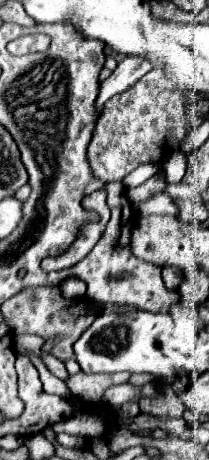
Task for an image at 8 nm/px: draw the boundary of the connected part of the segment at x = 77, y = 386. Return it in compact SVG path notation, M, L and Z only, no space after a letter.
M80 372L76 376L70 376L66 380L66 384L74 396L80 396L80 398L92 400L92 402L102 402L106 388L110 388L114 384L124 384L124 382L128 382L128 378L130 378L128 372L118 372L118 374L86 374L86 372Z

